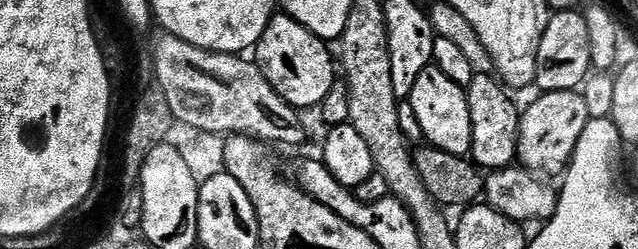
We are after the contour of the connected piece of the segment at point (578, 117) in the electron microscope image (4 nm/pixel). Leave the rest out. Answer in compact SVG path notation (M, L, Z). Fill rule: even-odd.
M579 90L546 91L537 94L537 99L522 111L516 132L516 159L519 166L533 173L560 173L567 168L572 150L590 118L588 103L580 94Z

